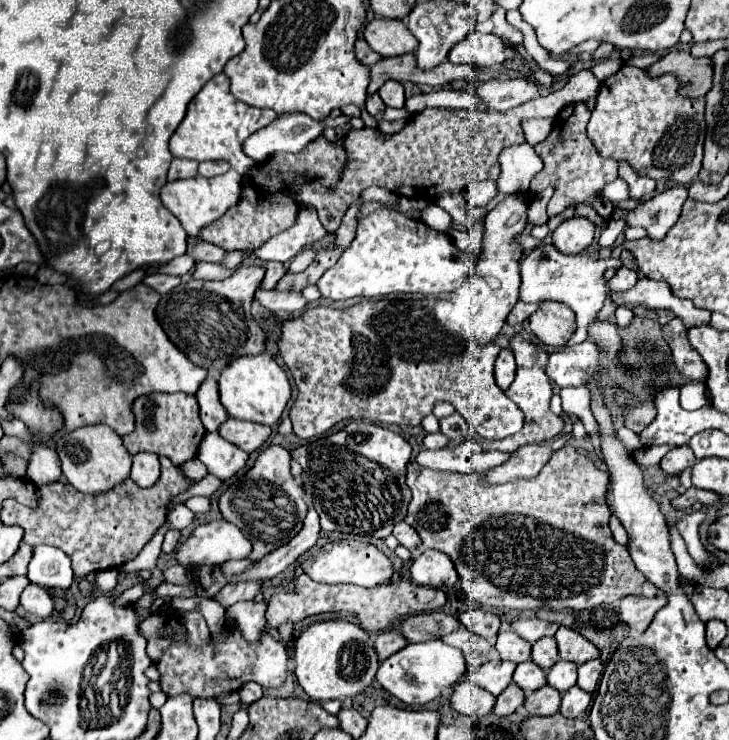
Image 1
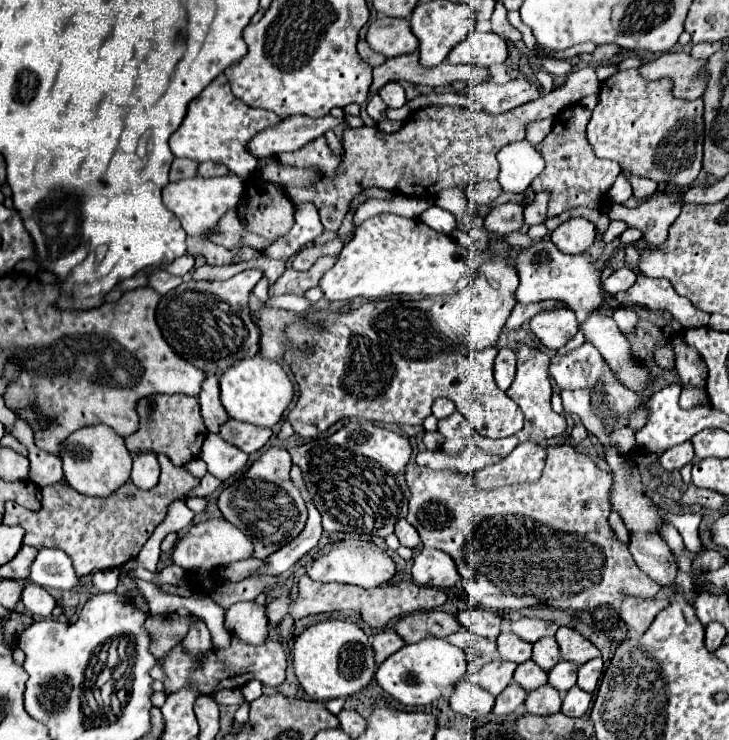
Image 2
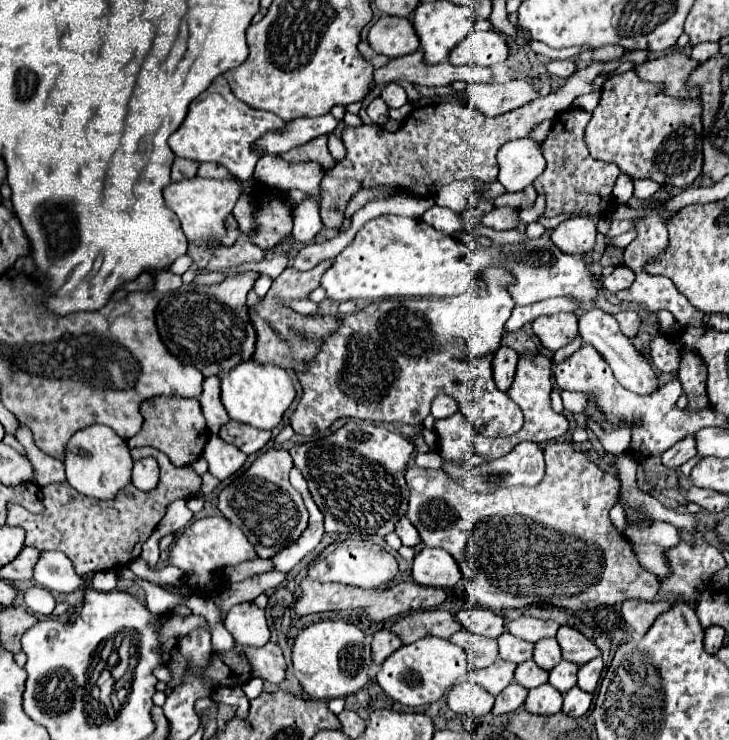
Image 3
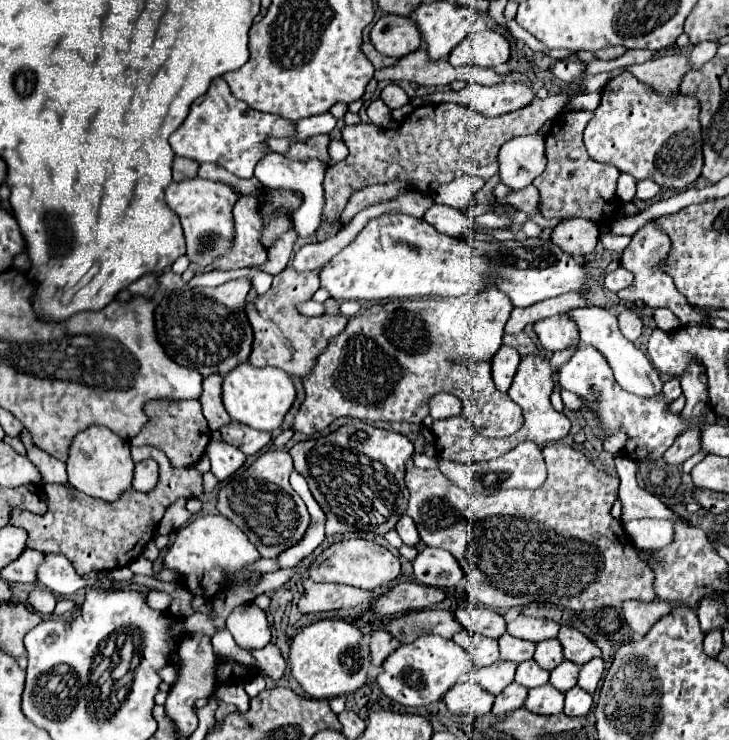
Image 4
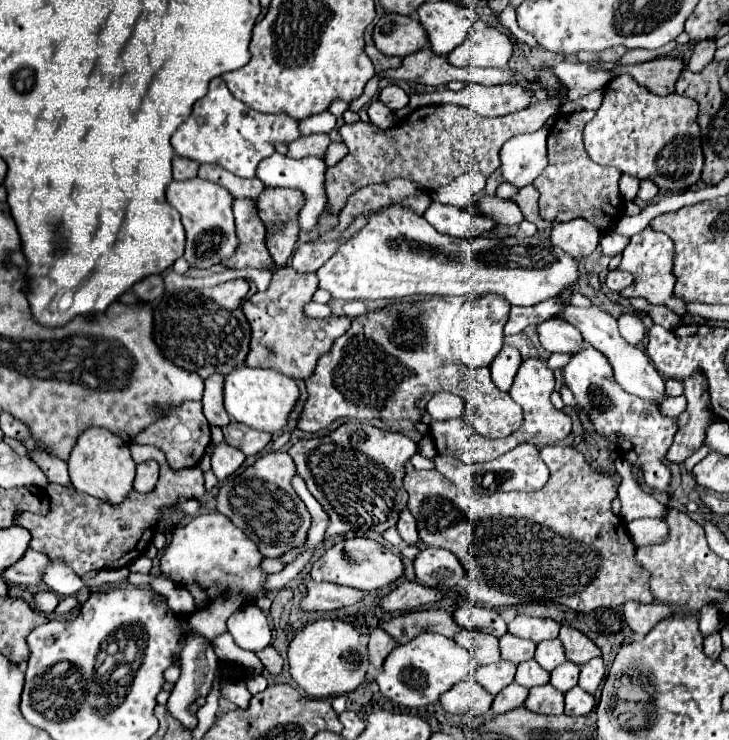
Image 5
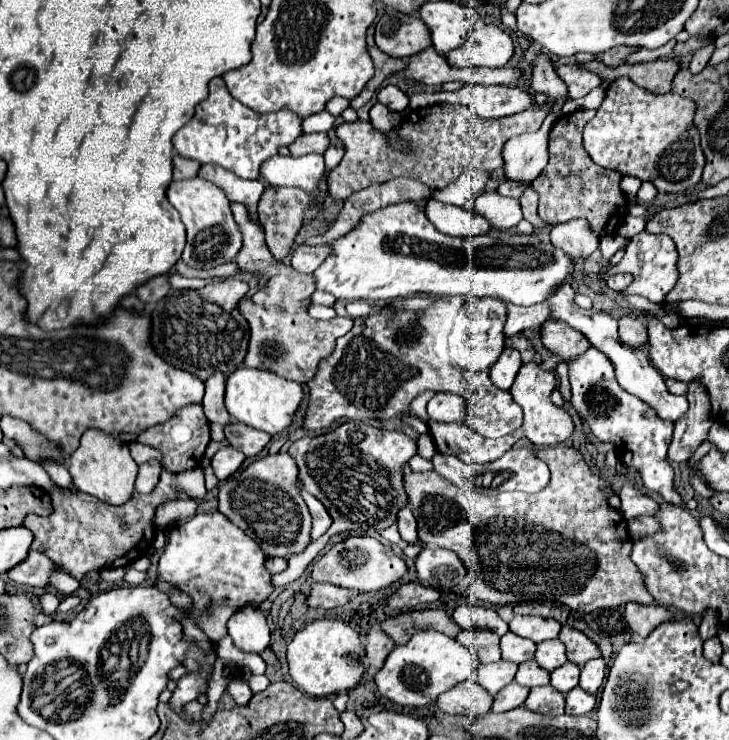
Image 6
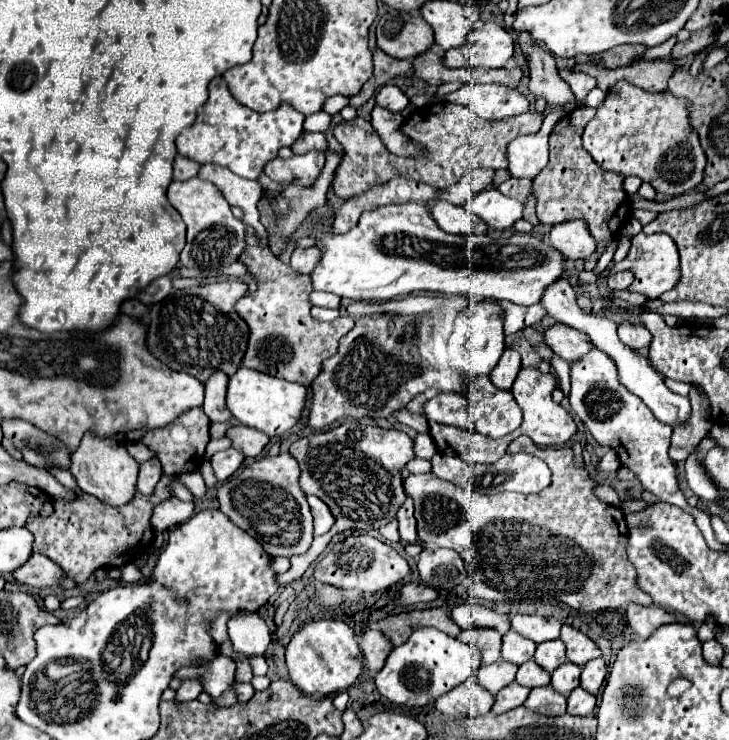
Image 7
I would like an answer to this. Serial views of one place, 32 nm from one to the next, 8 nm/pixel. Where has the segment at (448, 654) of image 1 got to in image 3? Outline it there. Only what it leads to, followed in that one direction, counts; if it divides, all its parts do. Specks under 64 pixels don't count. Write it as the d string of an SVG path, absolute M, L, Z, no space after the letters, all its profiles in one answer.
M426 636L414 644L406 644L384 660L376 682L380 688L404 706L424 706L442 698L444 690L454 686L468 672L466 652L448 640Z

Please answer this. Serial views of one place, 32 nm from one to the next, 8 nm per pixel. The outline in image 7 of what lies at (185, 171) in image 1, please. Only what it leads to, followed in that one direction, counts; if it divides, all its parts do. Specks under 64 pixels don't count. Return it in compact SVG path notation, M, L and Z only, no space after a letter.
M176 156L174 158L174 180L188 180L188 178L194 178L198 174L198 168L200 164L190 160L190 158L184 158L184 156Z

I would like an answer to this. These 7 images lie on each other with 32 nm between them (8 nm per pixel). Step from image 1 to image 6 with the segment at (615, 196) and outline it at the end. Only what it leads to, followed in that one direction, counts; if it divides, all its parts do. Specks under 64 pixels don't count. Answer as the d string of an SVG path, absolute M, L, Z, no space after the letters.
M622 176L620 188L622 188L624 196L628 196L628 200L634 200L636 198L636 192L640 188L640 180L634 178L634 176Z

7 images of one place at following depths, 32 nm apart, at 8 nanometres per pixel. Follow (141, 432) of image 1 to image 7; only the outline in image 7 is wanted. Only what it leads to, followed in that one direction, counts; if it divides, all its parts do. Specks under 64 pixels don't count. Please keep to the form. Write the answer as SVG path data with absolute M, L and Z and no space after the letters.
M190 408L190 412L184 412L172 424L166 424L164 428L158 428L158 430L148 430L140 438L140 442L146 444L150 450L154 450L158 454L158 460L162 462L164 474L178 476L178 474L192 472L192 470L198 468L198 464L200 464L200 460L204 456L206 444L210 440L208 428L210 428L210 420L202 412L202 408Z

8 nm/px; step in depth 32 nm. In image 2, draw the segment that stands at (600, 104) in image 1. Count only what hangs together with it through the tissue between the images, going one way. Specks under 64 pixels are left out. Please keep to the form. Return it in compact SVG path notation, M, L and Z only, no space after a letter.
M638 68L616 72L600 84L598 104L588 122L588 142L598 158L616 160L624 170L688 188L702 170L704 102L682 100L672 94L672 80L646 80Z

